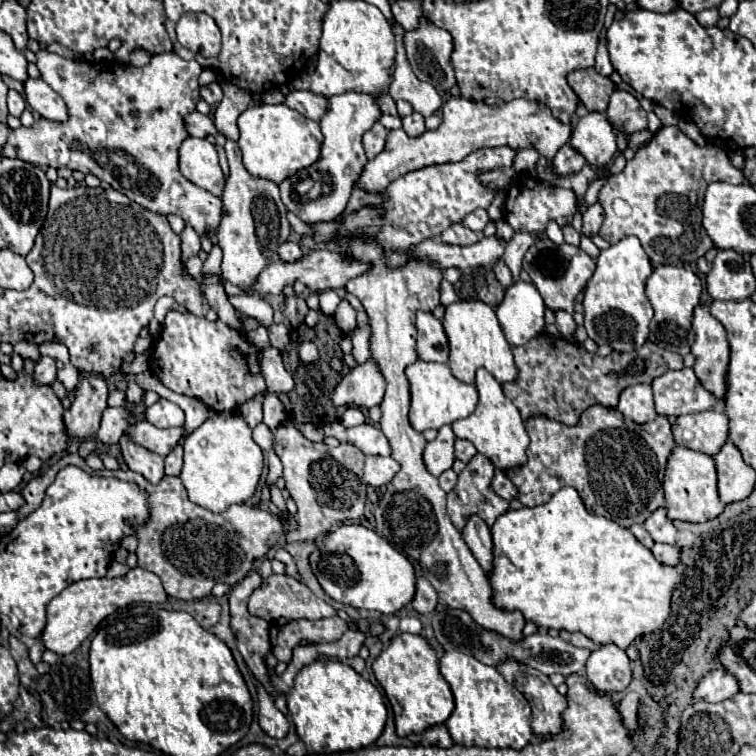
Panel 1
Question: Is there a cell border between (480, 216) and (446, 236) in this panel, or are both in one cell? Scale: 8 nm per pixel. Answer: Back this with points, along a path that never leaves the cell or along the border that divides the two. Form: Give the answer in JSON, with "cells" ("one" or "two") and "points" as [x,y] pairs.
{"cells":"two","points":[[461,222],[465,227],[468,227],[473,231],[484,231]]}

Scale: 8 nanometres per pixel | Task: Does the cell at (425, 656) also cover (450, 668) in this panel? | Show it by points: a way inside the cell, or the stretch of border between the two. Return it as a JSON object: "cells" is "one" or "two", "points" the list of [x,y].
{"cells":"two","points":[[438,658],[441,675],[449,684],[454,697],[454,709],[451,716],[445,721],[445,724]]}

